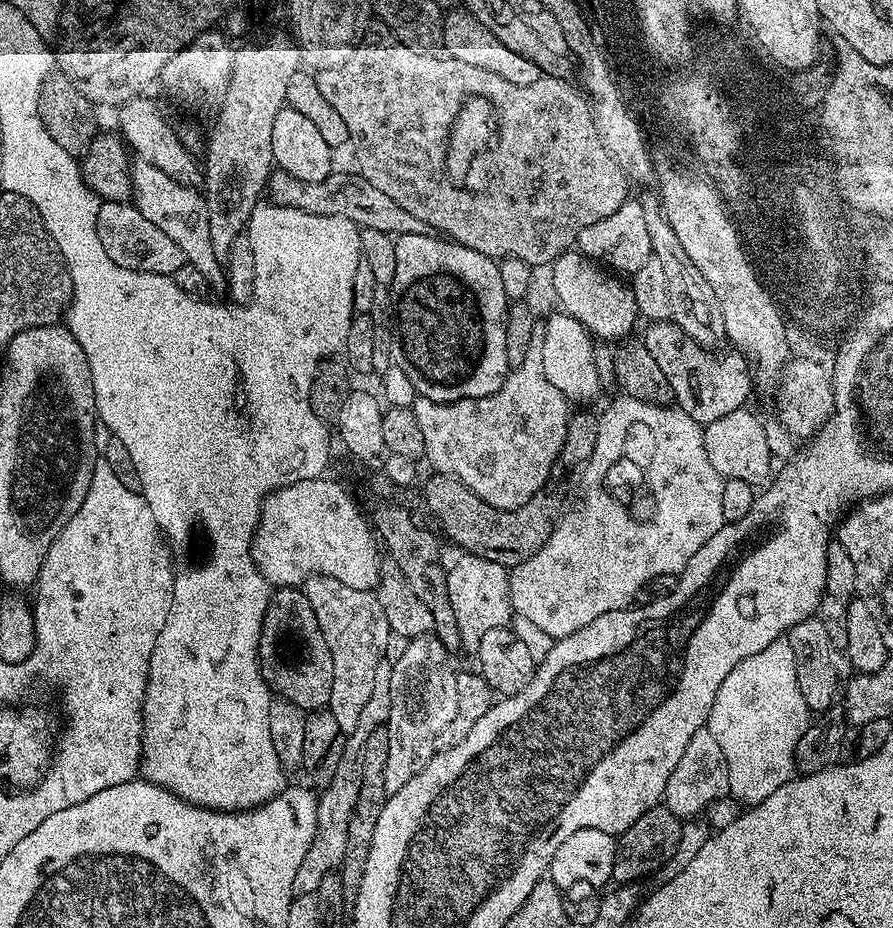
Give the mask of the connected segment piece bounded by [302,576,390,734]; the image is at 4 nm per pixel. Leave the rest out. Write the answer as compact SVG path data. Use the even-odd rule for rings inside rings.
M310 576L304 581L302 590L314 609L318 618L318 626L322 626L322 634L326 634L326 646L330 646L330 658L334 658L334 686L330 686L330 698L327 711L332 713L334 722L338 722L341 733L352 732L358 726L358 718L366 706L370 694L374 691L374 674L378 666L385 663L384 651L389 651L387 642L388 623L386 614L382 614L382 606L378 606L375 591L354 590L351 586L342 586L332 576Z

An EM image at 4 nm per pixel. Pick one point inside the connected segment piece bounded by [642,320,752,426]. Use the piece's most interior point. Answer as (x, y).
(705, 387)

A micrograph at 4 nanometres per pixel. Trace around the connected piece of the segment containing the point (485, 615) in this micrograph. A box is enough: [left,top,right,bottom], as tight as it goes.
[447,553,512,645]

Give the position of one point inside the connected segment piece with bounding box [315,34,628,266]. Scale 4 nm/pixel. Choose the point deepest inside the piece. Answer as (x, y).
(399, 105)

